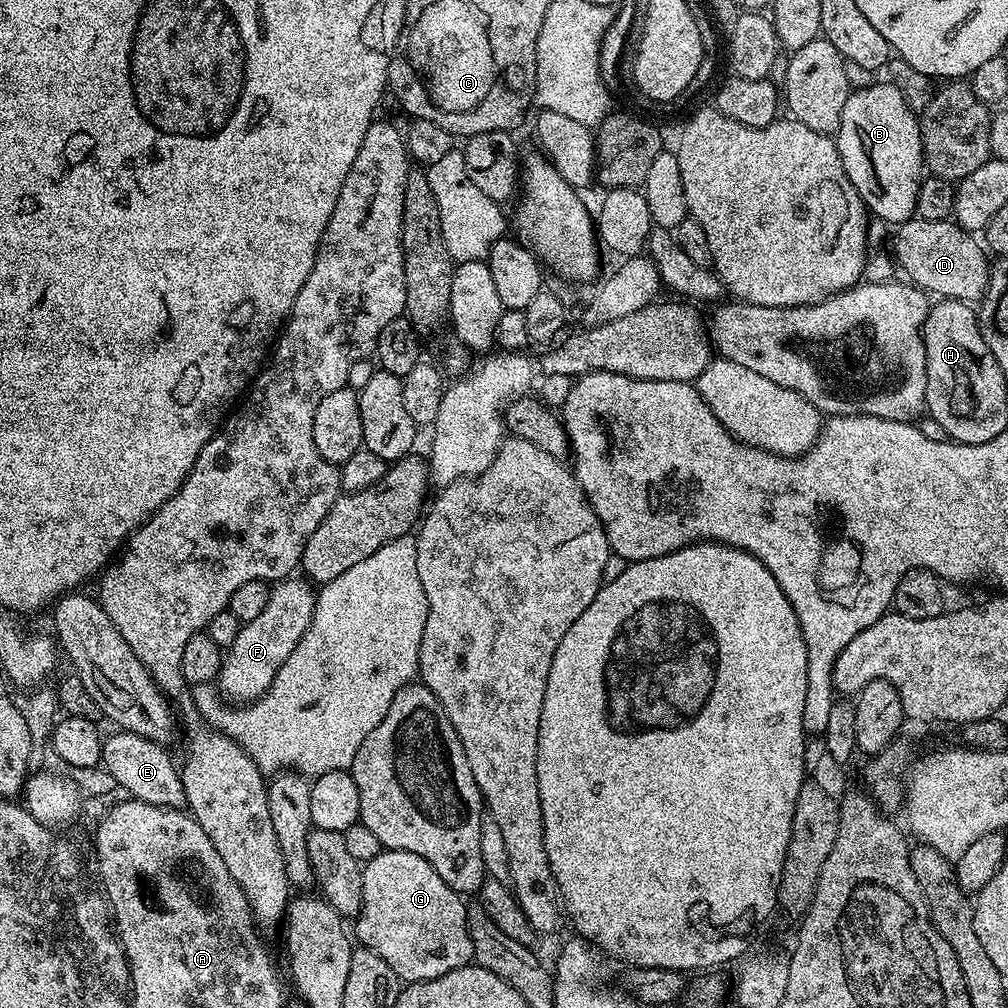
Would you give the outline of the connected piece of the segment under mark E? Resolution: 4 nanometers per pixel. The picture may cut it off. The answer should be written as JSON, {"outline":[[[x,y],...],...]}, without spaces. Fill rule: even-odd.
{"outline":[[[116,730],[112,737],[104,740],[104,754],[102,757],[102,767],[109,771],[117,779],[117,786],[120,790],[126,790],[127,795],[133,800],[141,800],[150,806],[162,806],[163,808],[185,807],[184,787],[182,778],[178,771],[177,761],[172,761],[172,756],[167,752],[167,747],[161,743],[148,740],[146,737],[139,737],[138,734]]]}

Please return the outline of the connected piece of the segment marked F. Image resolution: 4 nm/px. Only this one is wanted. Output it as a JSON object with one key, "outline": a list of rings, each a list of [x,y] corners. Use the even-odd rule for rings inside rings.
{"outline":[[[293,574],[275,581],[271,590],[270,602],[266,602],[262,614],[258,614],[254,622],[243,625],[238,638],[234,638],[234,642],[226,650],[224,666],[218,677],[218,688],[225,697],[228,695],[232,699],[229,701],[257,700],[274,682],[282,662],[290,658],[294,646],[298,646],[302,634],[310,626],[310,618],[316,605],[316,592],[307,579]]]}

